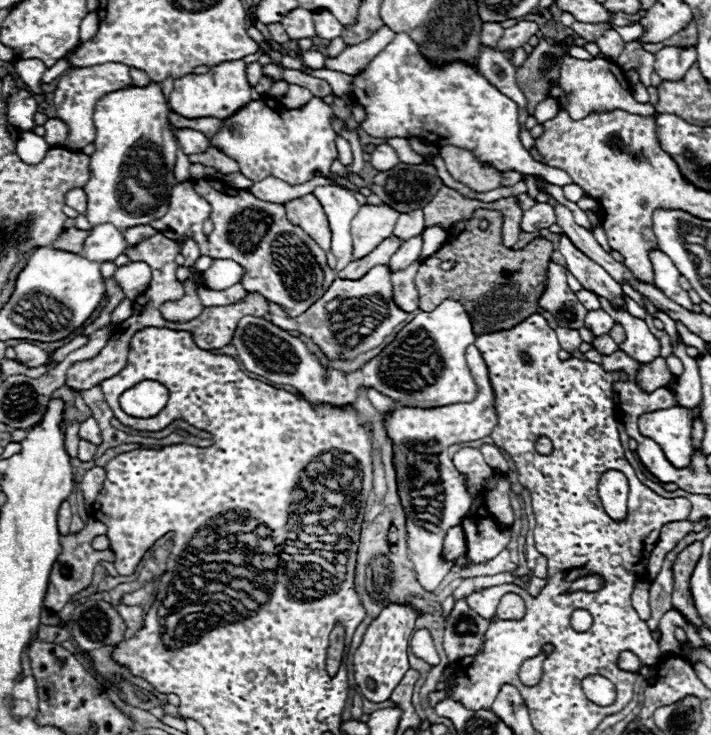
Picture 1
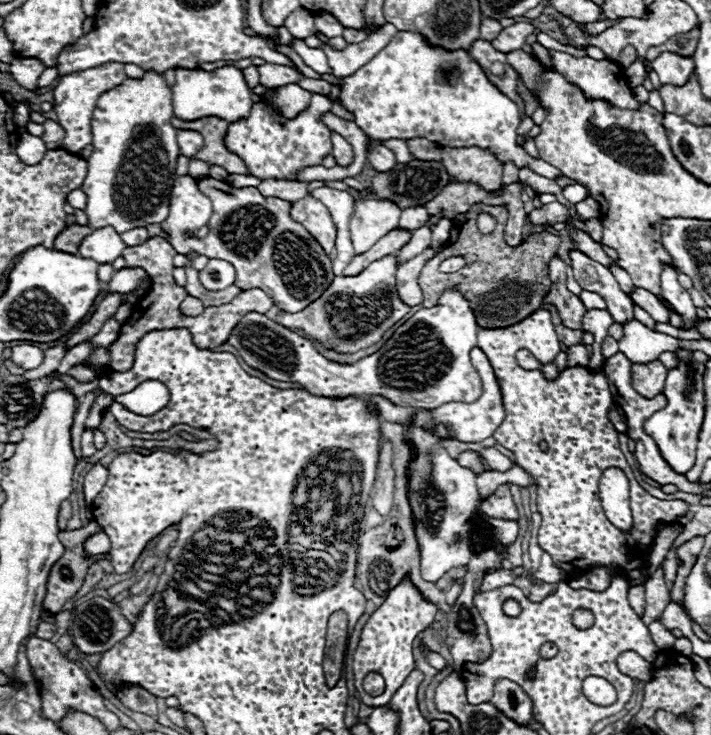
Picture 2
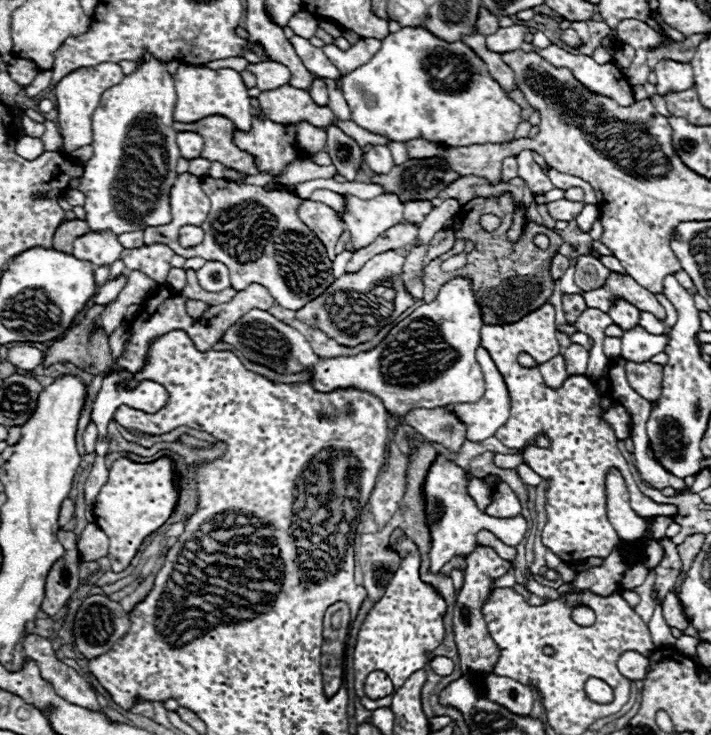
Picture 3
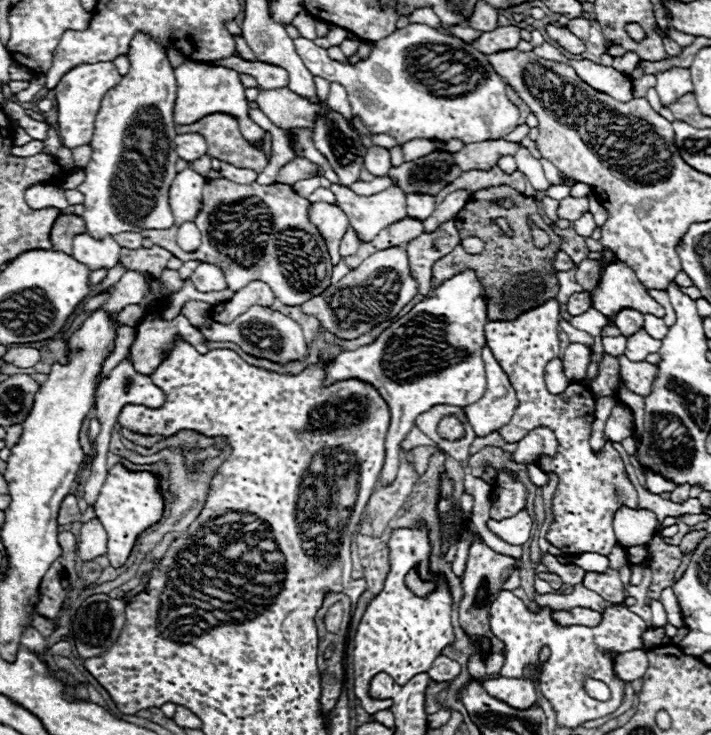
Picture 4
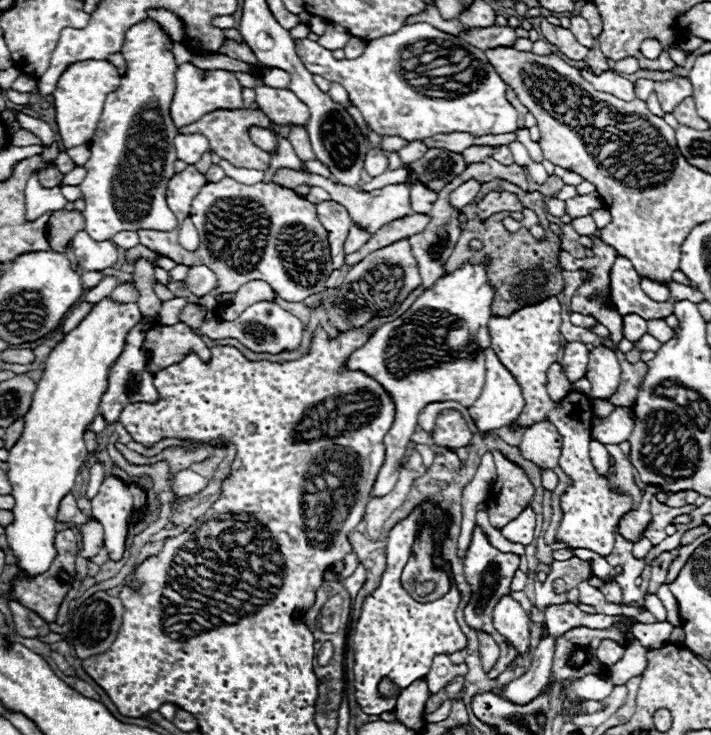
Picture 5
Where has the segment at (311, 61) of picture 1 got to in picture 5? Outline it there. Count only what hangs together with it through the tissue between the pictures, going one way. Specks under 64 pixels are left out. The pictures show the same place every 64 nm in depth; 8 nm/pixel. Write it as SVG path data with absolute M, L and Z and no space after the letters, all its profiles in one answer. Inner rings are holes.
M416 22L400 28L396 34L382 36L380 40L370 40L366 50L356 60L336 60L330 50L322 48L318 42L308 38L294 40L296 54L300 56L302 64L312 72L328 78L330 82L340 82L356 108L360 108L364 120L370 124L374 132L380 136L402 136L406 140L426 138L442 132L472 132L472 134L502 134L502 130L516 130L518 128L518 112L506 100L506 84L496 74L496 70L486 60L486 54L480 48L472 48L468 42L460 40L458 36L446 34L426 22ZM442 38L452 44L460 44L460 48L468 48L476 60L480 60L480 68L484 68L484 80L462 80L462 94L460 98L428 98L410 86L402 74L402 48L414 44L416 40L434 40Z

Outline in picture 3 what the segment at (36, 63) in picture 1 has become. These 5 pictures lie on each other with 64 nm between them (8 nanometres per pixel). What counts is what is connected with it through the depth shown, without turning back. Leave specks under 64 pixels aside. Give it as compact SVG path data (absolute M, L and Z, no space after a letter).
M16 60L16 64L18 66L10 66L10 78L22 86L28 86L36 78L38 68L30 60Z

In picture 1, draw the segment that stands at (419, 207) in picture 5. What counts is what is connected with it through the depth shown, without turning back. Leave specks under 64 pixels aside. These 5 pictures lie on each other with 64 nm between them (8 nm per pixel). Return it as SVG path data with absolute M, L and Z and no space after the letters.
M416 210L416 212L404 212L400 214L398 222L396 222L396 228L394 228L394 236L402 238L402 240L408 240L416 234L420 234L424 230L424 212L422 210Z

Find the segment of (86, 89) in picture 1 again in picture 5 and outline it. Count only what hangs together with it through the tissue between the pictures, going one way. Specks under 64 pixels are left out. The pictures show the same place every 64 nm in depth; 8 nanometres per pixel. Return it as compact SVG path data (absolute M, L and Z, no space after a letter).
M82 60L76 64L70 64L66 72L62 72L54 96L54 108L56 108L56 124L60 142L64 148L74 148L88 144L96 124L100 120L106 96L114 92L120 86L120 74L116 66L112 66L108 60Z

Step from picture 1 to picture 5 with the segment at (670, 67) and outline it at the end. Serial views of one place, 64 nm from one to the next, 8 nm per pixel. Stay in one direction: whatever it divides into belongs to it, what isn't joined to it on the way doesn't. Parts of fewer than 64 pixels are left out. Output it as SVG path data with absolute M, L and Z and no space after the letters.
M676 78L670 82L656 82L654 92L658 96L658 102L666 114L672 114L680 100L686 96L692 96L692 86L688 78Z

